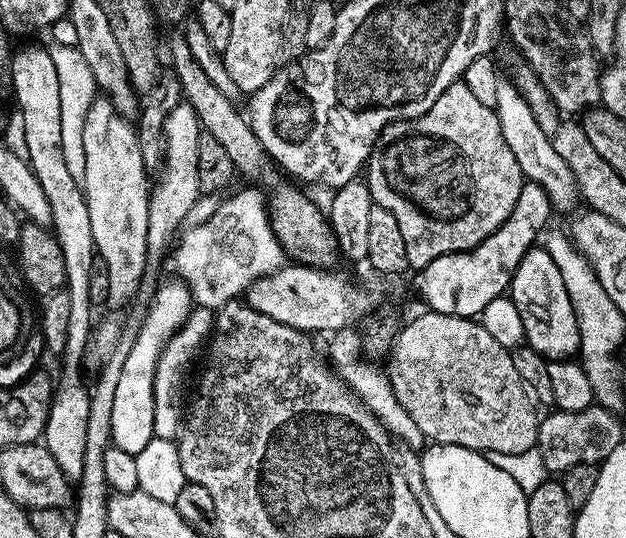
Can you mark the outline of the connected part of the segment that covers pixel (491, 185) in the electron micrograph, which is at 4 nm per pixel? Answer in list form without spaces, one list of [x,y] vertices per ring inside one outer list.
[[[482,115],[482,119],[478,119],[478,127],[474,127],[474,139],[470,139],[470,119],[466,119],[466,143],[462,143],[462,147],[466,147],[466,155],[474,151],[474,159],[466,159],[466,167],[458,167],[458,171],[474,175],[474,211],[470,211],[470,215],[462,215],[462,219],[426,219],[426,215],[418,215],[402,195],[394,195],[394,183],[406,183],[406,175],[434,175],[434,171],[442,175],[442,167],[426,167],[426,171],[422,171],[418,143],[410,143],[406,135],[410,135],[410,127],[386,127],[370,155],[370,168],[364,175],[375,204],[388,209],[400,224],[410,267],[419,269],[444,254],[472,250],[494,233],[514,210],[524,178],[512,149],[508,149],[508,141],[504,141],[500,121],[490,123],[490,115]]]

